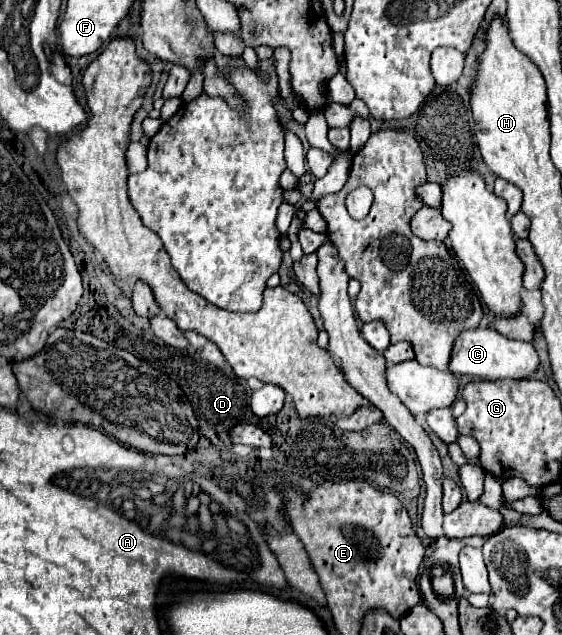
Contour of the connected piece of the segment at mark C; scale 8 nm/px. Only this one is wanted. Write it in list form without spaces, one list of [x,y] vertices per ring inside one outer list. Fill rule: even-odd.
[[[475,327],[467,329],[459,335],[459,339],[453,345],[451,353],[451,371],[461,373],[461,375],[471,375],[487,381],[497,381],[497,379],[529,379],[531,375],[537,373],[539,369],[539,355],[533,349],[531,343],[525,341],[515,341],[509,339],[501,333],[497,333],[491,327]]]

